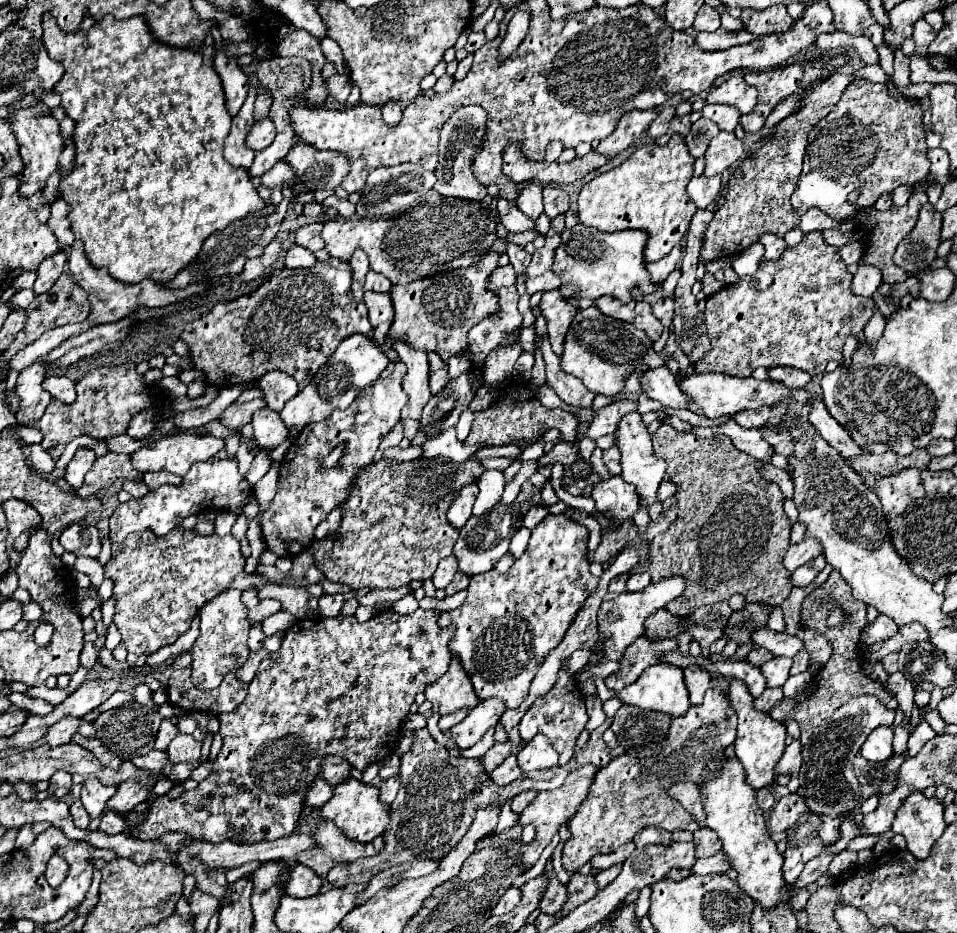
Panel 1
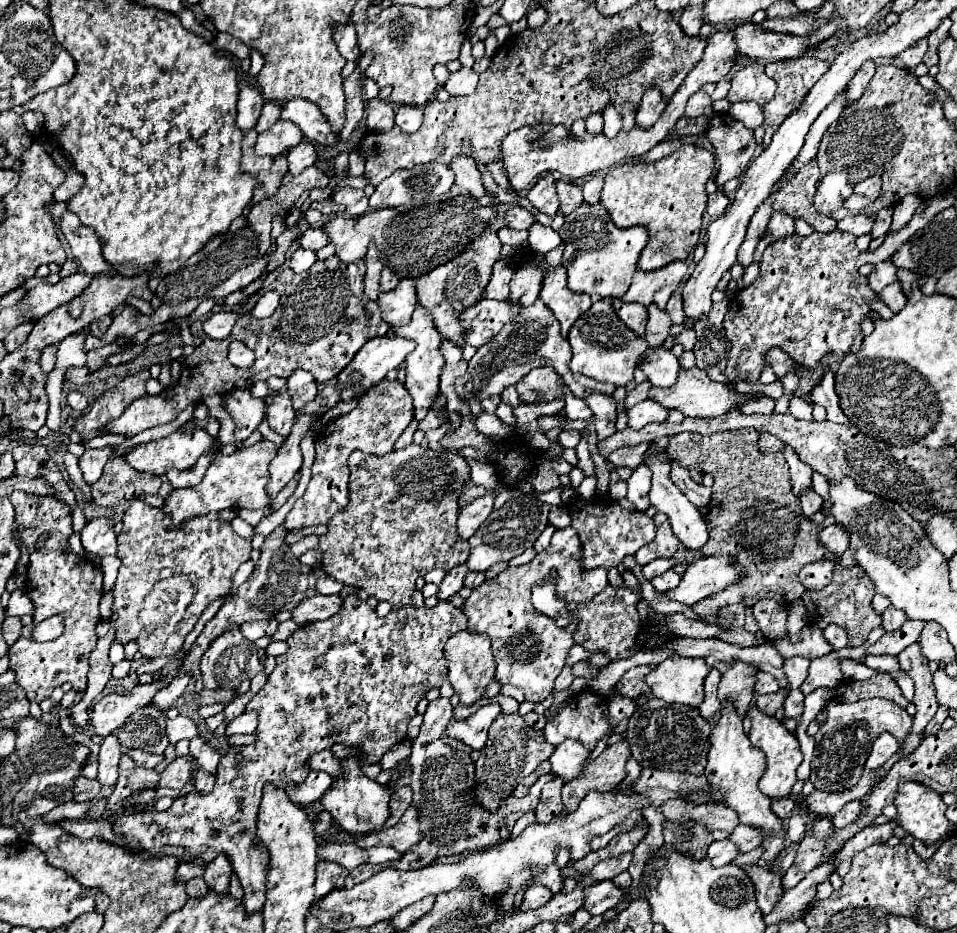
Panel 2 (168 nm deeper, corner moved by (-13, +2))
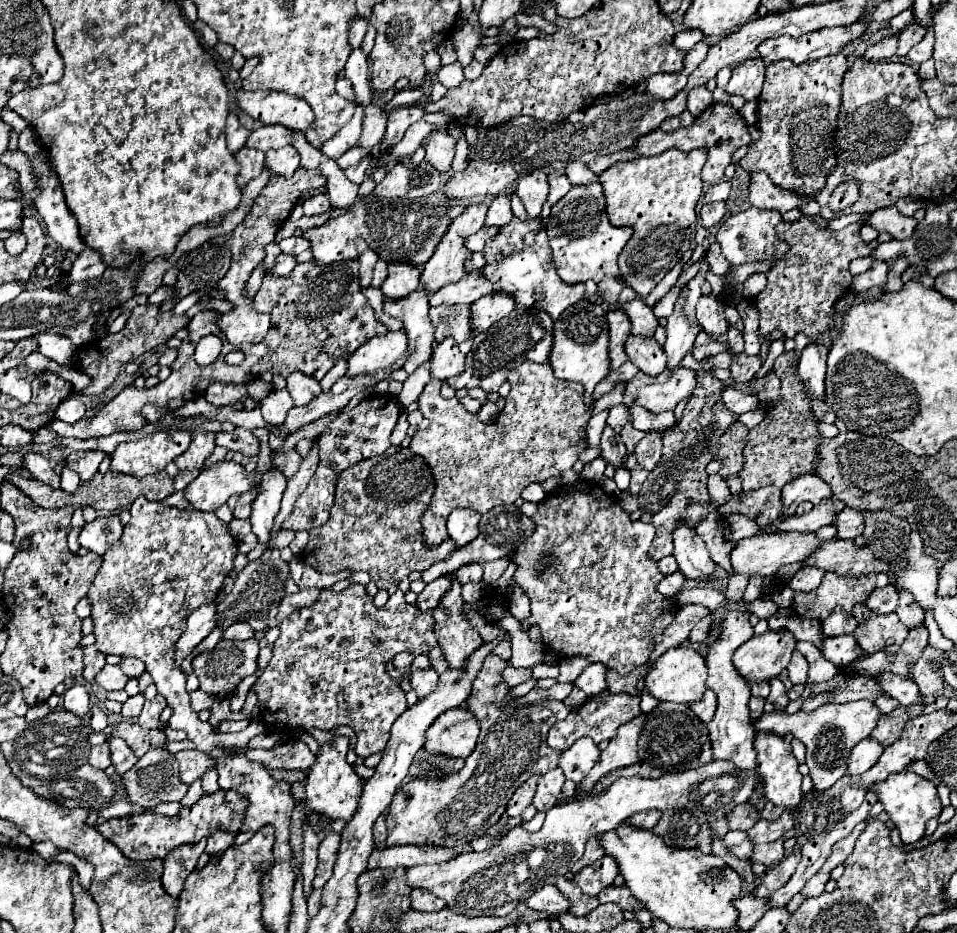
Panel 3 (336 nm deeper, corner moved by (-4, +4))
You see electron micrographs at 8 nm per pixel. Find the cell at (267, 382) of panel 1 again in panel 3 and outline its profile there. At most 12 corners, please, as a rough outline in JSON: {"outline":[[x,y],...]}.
{"outline":[[292,372],[286,388],[294,406],[304,406],[322,392],[302,372]]}

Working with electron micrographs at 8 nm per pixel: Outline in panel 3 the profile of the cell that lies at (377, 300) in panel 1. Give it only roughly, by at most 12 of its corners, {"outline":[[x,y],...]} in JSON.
{"outline":[[390,264],[384,298],[402,300],[418,288],[420,270]]}

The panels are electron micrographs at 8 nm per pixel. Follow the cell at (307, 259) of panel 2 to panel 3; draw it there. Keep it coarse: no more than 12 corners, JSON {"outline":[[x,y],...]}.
{"outline":[[280,254],[272,272],[288,276],[296,266],[296,256]]}

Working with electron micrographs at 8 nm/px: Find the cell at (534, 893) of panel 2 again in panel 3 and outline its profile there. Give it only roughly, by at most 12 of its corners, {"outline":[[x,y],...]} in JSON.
{"outline":[[542,886],[524,904],[552,916],[568,912],[556,886]]}

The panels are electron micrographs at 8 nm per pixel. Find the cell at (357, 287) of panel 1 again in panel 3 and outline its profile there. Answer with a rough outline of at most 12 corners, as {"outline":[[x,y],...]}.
{"outline":[[370,248],[358,256],[360,286],[366,290],[378,256]]}

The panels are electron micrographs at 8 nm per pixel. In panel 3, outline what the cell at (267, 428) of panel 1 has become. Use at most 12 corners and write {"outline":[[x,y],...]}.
{"outline":[[286,388],[262,400],[262,416],[268,424],[284,424],[292,398]]}

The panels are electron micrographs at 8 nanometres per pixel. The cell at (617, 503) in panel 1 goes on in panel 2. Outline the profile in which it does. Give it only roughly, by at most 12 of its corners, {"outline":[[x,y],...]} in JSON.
{"outline":[[641,464],[627,480],[627,500],[647,510],[651,470]]}

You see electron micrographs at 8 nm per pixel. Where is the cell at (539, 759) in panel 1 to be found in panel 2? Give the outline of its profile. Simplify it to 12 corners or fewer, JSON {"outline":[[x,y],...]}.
{"outline":[[565,740],[549,762],[555,774],[575,780],[591,752],[579,740]]}

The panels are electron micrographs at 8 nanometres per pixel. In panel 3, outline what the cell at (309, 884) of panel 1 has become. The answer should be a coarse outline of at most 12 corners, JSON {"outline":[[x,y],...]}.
{"outline":[[330,832],[318,848],[314,888],[324,888],[336,862],[340,834]]}

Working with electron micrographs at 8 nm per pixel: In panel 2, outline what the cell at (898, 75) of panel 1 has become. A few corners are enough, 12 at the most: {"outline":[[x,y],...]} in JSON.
{"outline":[[927,38],[899,54],[907,68],[915,68],[927,52]]}

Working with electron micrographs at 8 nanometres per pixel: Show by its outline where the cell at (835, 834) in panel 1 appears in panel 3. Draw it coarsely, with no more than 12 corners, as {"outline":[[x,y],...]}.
{"outline":[[846,788],[840,796],[842,812],[856,810],[862,804],[866,788]]}

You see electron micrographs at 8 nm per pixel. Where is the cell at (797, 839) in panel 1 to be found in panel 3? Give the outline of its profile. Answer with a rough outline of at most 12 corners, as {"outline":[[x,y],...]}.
{"outline":[[800,850],[784,856],[760,878],[754,896],[766,898],[792,878]]}

